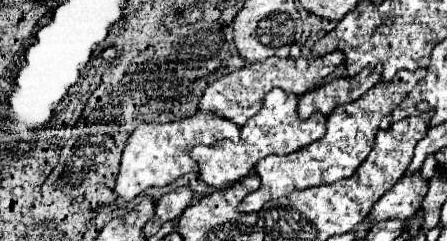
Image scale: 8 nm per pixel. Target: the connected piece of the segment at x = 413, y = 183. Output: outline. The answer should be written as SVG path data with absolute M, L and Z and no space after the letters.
M415 172L415 176L405 174L373 206L369 220L373 220L373 224L377 224L381 220L389 220L389 218L407 220L409 216L413 216L419 210L427 190L429 190L429 182L421 176L421 172Z

